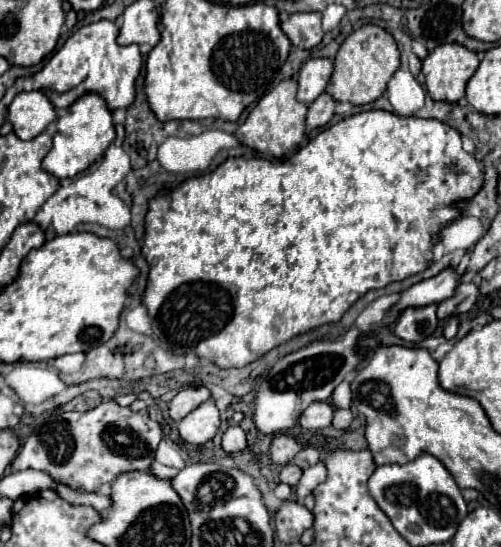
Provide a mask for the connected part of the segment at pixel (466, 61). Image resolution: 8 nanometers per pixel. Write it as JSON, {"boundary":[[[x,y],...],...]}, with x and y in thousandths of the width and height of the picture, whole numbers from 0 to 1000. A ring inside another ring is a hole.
{"boundary":[[[882,80],[866,95],[854,99],[854,106],[842,113],[842,132],[850,139],[850,168],[862,183],[874,186],[914,186],[926,176],[930,150],[946,139],[954,124],[954,102],[942,91],[930,91],[914,80]]]}

